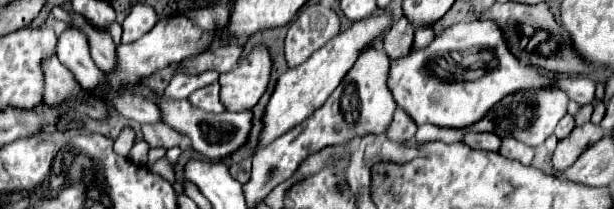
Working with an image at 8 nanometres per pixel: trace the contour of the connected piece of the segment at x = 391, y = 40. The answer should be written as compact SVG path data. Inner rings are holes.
M401 17L393 25L393 29L389 29L389 33L385 33L385 37L383 37L385 53L391 59L401 57L401 53L409 53L409 49L413 45L413 33L415 33L415 27L405 17Z

